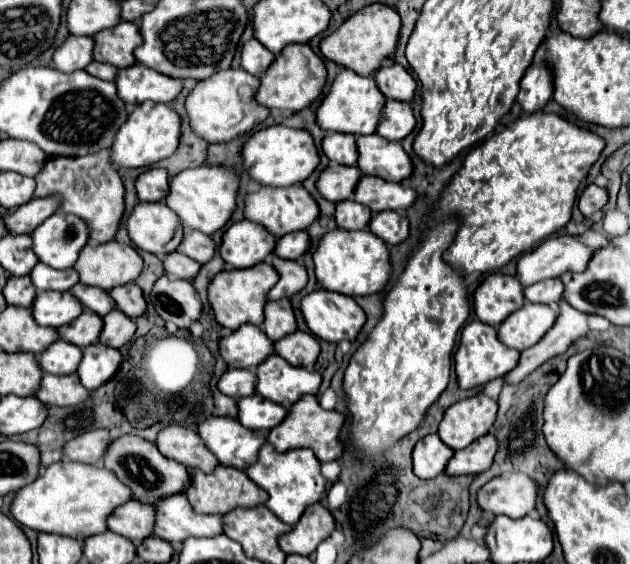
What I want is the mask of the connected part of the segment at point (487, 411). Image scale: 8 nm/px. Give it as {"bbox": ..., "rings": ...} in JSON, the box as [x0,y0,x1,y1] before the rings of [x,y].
{"bbox":[439,392,497,450],"rings":[[[483,392],[463,398],[447,408],[439,424],[439,438],[449,448],[461,450],[485,432],[489,432],[495,422],[495,414],[497,402]]]}

